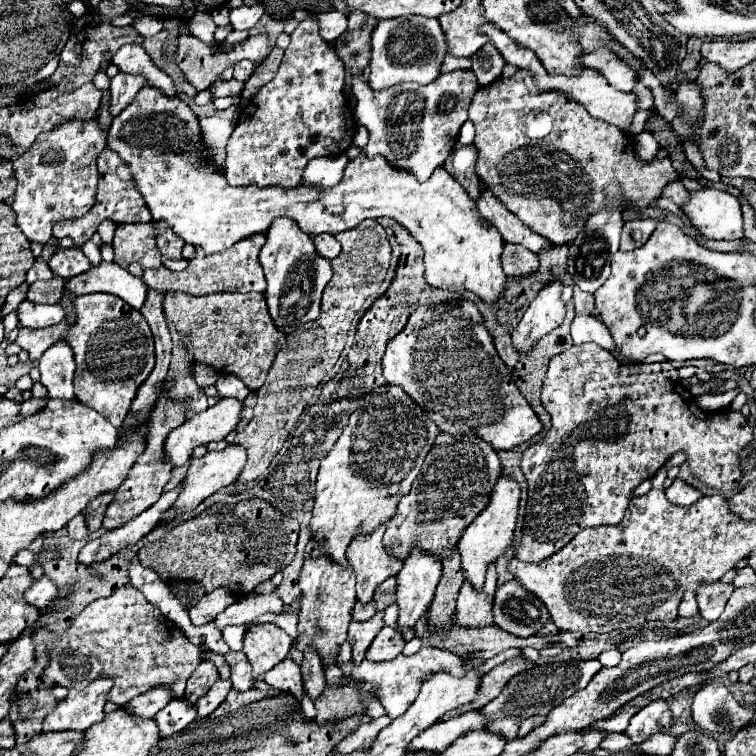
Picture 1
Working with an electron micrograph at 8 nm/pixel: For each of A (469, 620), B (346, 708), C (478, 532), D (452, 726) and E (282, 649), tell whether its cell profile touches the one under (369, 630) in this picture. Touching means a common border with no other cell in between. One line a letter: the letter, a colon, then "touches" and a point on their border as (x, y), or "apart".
A: apart
B: apart
C: apart
D: apart
E: apart

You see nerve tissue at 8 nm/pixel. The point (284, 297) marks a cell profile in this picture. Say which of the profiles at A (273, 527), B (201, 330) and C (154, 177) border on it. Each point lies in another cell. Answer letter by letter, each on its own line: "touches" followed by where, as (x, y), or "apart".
A: apart
B: touches (271, 316)
C: touches (288, 218)

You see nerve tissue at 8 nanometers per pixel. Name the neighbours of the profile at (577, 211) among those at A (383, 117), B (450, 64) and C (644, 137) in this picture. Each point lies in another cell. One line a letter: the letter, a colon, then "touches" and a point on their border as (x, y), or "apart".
A: touches (471, 102)
B: apart
C: touches (639, 157)

